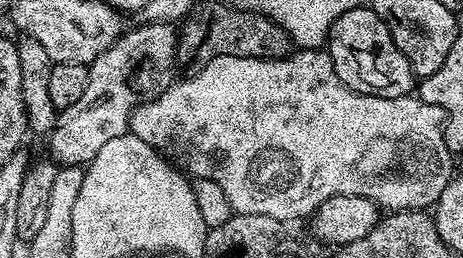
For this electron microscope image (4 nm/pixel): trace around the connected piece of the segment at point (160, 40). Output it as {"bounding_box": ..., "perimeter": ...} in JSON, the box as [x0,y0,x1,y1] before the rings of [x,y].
{"bounding_box":[47,22,178,166],"perimeter":[[[147,22],[137,24],[137,27],[126,29],[121,37],[111,43],[105,52],[89,63],[87,86],[83,96],[66,110],[60,111],[52,130],[47,135],[49,150],[54,159],[61,166],[85,166],[110,140],[115,136],[130,133],[129,118],[134,109],[150,98],[156,98],[165,89],[172,86],[175,81],[173,75],[173,58],[178,57],[177,39],[178,31],[168,22]]]}

